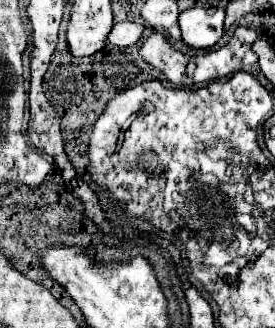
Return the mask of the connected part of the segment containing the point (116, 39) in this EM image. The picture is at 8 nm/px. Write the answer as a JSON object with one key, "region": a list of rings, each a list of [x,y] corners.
{"region":[[[123,21],[123,23],[115,23],[111,29],[111,35],[107,37],[115,47],[129,47],[133,43],[137,43],[141,39],[143,33],[143,25],[133,23],[133,21]]]}

